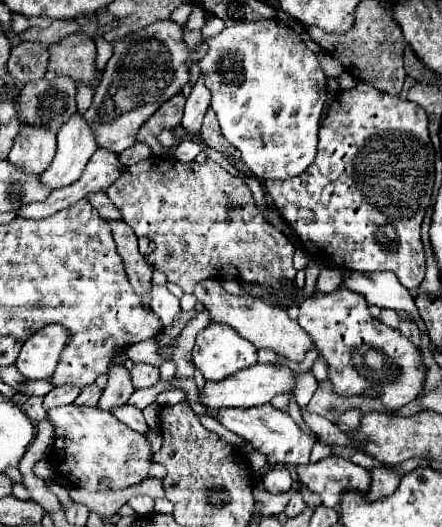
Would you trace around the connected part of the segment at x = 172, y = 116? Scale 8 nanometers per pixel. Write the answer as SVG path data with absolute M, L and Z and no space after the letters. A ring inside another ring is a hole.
M176 94L170 100L166 100L158 112L154 112L140 128L138 132L138 142L144 142L152 148L154 156L160 156L166 148L158 142L158 134L162 130L174 130L182 122L182 112L184 112L184 94Z

